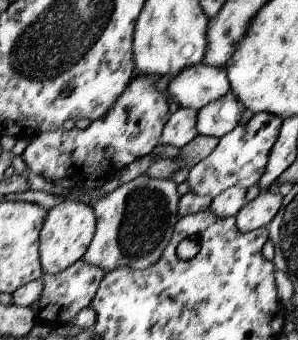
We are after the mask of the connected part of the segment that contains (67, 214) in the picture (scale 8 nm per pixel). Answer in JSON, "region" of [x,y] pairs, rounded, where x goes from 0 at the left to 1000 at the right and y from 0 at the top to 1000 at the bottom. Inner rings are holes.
{"region":[[[218,588],[164,618],[138,671],[131,747],[141,797],[151,806],[191,806],[232,791],[252,771],[272,768],[299,732],[319,682],[319,629],[305,603]]]}

